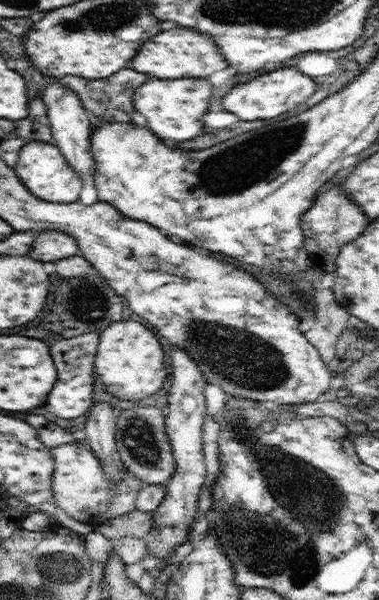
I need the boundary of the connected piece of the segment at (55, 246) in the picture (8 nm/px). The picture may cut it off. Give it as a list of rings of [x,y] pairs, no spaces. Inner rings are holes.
[[[45,230],[36,237],[31,257],[37,261],[57,261],[80,251],[77,240],[59,230]]]

